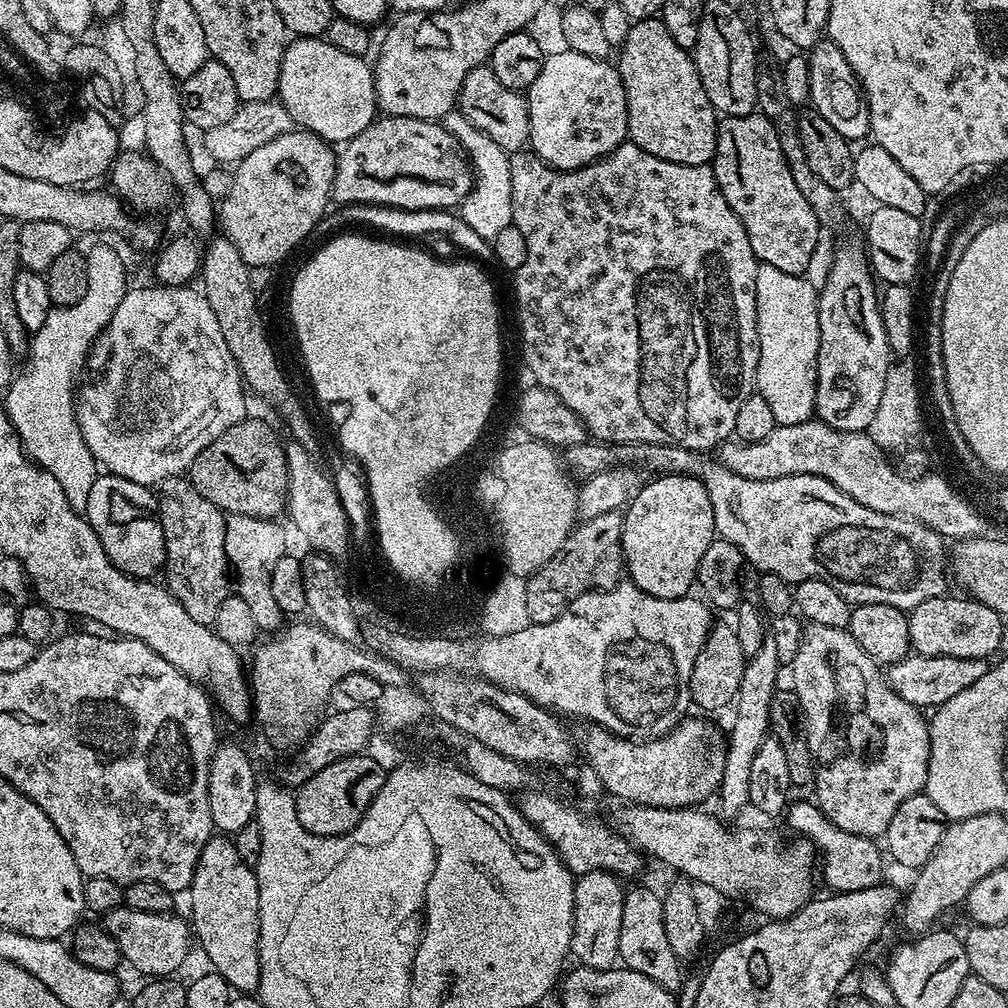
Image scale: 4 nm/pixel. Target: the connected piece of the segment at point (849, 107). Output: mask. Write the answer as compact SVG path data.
M821 38L820 41L807 49L808 65L810 66L810 104L815 108L842 138L849 142L863 141L872 131L870 126L870 110L868 101L864 99L864 90L858 77L851 69L850 62L846 62L846 54L838 50L834 41Z

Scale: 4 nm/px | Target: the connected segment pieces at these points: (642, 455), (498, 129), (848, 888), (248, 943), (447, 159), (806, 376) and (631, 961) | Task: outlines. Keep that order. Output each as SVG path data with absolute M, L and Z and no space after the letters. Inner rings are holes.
M628 442L619 449L619 452L621 458L624 459L621 461L635 462L637 465L645 464L646 467L653 468L653 473L656 474L679 474L681 476L698 477L706 486L706 494L710 494L710 502L714 506L714 526L716 527L717 537L730 542L734 546L738 546L738 550L744 555L745 561L751 567L753 564L756 567L755 571L757 573L769 572L770 574L778 574L778 578L782 578L788 581L789 585L795 586L804 580L819 580L816 572L824 572L824 564L820 564L820 560L832 560L832 564L828 564L828 579L825 582L830 586L834 586L834 590L838 590L838 594L842 594L842 598L846 598L849 604L853 606L857 604L885 604L886 606L911 610L917 608L922 602L926 602L930 598L938 598L949 591L950 576L946 571L945 537L940 536L930 526L926 526L917 520L911 520L905 516L884 514L878 510L870 510L870 506L862 506L862 502L854 502L854 498L850 498L845 492L838 490L830 482L826 482L826 478L818 478L810 474L798 474L797 476L787 476L786 478L766 478L765 480L742 478L742 474L734 474L730 470L726 470L726 466L721 464L719 459L712 457L711 460L711 455L695 452L682 446L674 446L673 444L638 444ZM820 532L824 532L824 536L828 536L828 544L836 544L836 552L832 552L832 556L820 556L820 548L816 548L816 544L820 544Z
M490 66L478 67L466 75L459 94L458 111L509 154L521 151L528 144L530 110L525 93L502 86L502 82L494 78Z
M815 802L808 804L793 803L787 809L788 824L793 828L797 837L811 840L815 844L815 851L819 859L824 859L824 880L829 884L833 893L854 892L873 888L885 879L884 860L885 853L875 839L871 836L859 836L858 834L846 834L846 830L838 830L826 814L822 814L820 807Z
M213 835L206 842L194 870L190 897L192 896L192 918L190 928L195 943L208 955L211 967L228 985L240 994L252 994L260 986L260 907L258 906L258 882L255 871L242 862L235 843L223 835Z
M381 115L370 126L366 126L362 134L347 141L341 148L336 157L331 194L331 199L337 205L379 204L382 207L405 208L408 211L456 210L472 190L474 175L464 149L445 130L443 123L434 120Z
M769 264L756 266L756 317L760 339L760 365L755 391L766 398L777 424L794 426L813 419L816 410L816 363L818 330L818 288L804 276L786 274Z
M631 888L624 893L622 902L622 934L618 938L620 947L619 959L623 967L634 970L638 974L646 974L658 986L673 994L679 993L680 985L684 983L685 973L680 973L682 961L670 948L663 926L663 902L661 893L652 888Z

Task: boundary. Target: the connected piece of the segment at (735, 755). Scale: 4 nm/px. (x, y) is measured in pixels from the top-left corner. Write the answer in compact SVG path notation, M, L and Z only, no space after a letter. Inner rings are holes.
M771 634L765 635L762 642L762 650L758 650L758 654L745 663L740 689L734 701L736 717L732 720L732 733L729 731L726 736L726 766L724 767L724 774L718 793L718 801L720 800L721 808L719 811L725 817L736 816L744 807L749 807L750 766L755 754L758 752L758 748L770 736L770 725L768 722L770 718L770 702L778 688L776 675L780 671L782 671L782 665L778 658L778 649L774 643L774 638Z

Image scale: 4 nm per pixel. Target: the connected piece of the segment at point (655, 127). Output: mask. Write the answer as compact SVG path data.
M649 18L633 23L626 42L618 49L619 55L628 107L628 140L666 162L708 164L716 155L718 113L702 90L702 78L698 78L689 49L670 38L663 20Z

